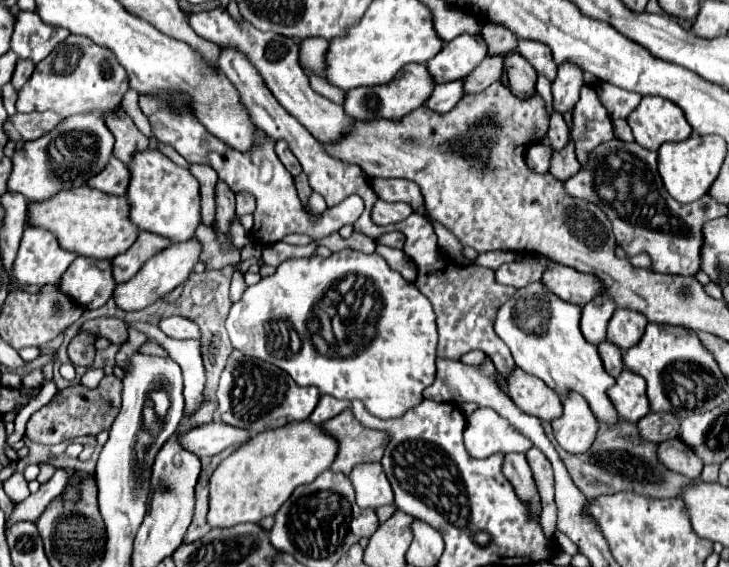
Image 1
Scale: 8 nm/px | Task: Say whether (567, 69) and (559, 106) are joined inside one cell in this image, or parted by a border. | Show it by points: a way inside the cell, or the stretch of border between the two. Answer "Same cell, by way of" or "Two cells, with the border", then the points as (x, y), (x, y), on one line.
Same cell, by way of (574, 85), (562, 107)

